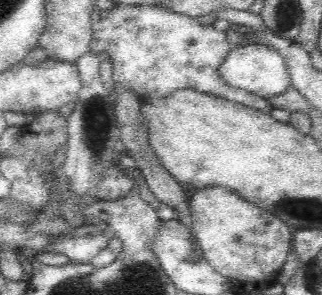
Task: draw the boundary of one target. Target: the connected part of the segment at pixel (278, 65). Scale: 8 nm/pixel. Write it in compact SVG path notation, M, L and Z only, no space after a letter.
M246 44L246 46L232 48L232 52L228 54L226 62L220 68L220 76L226 80L226 84L244 88L250 94L256 94L262 98L272 98L272 96L278 96L278 94L286 92L288 88L292 88L290 72L286 68L284 58L280 56L280 52L276 48L266 46L266 44Z

